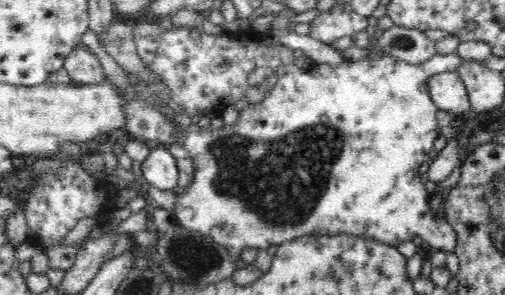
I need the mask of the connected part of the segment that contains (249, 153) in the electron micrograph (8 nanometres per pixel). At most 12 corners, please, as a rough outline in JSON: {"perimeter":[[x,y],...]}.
{"perimeter":[[94,32],[123,129],[181,143],[176,224],[244,249],[418,236],[429,79],[376,53],[275,68],[234,125],[175,129]]}

